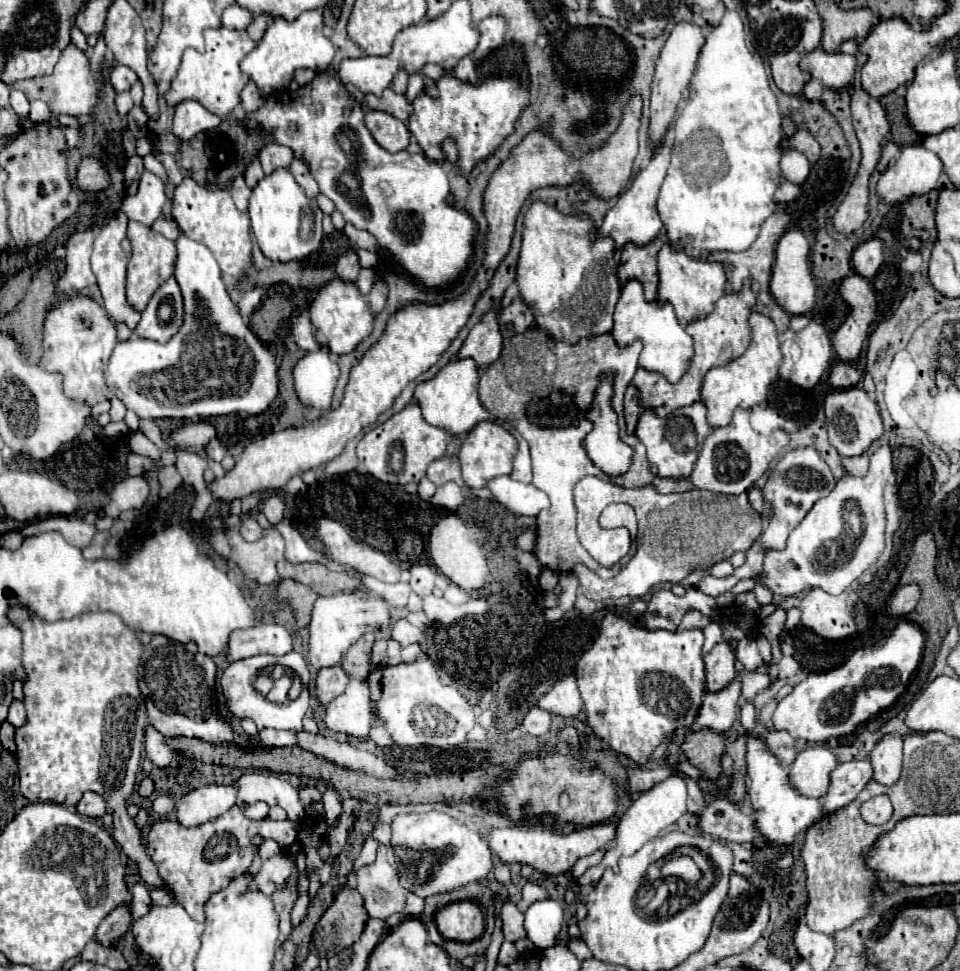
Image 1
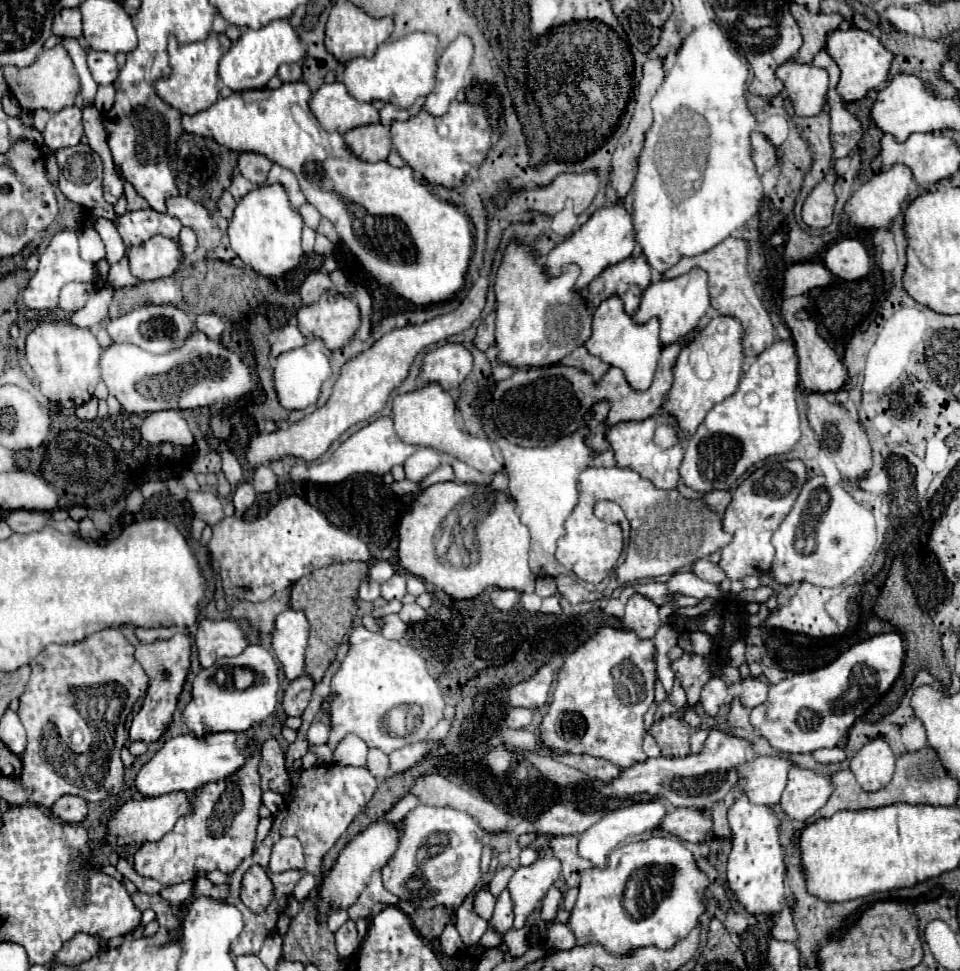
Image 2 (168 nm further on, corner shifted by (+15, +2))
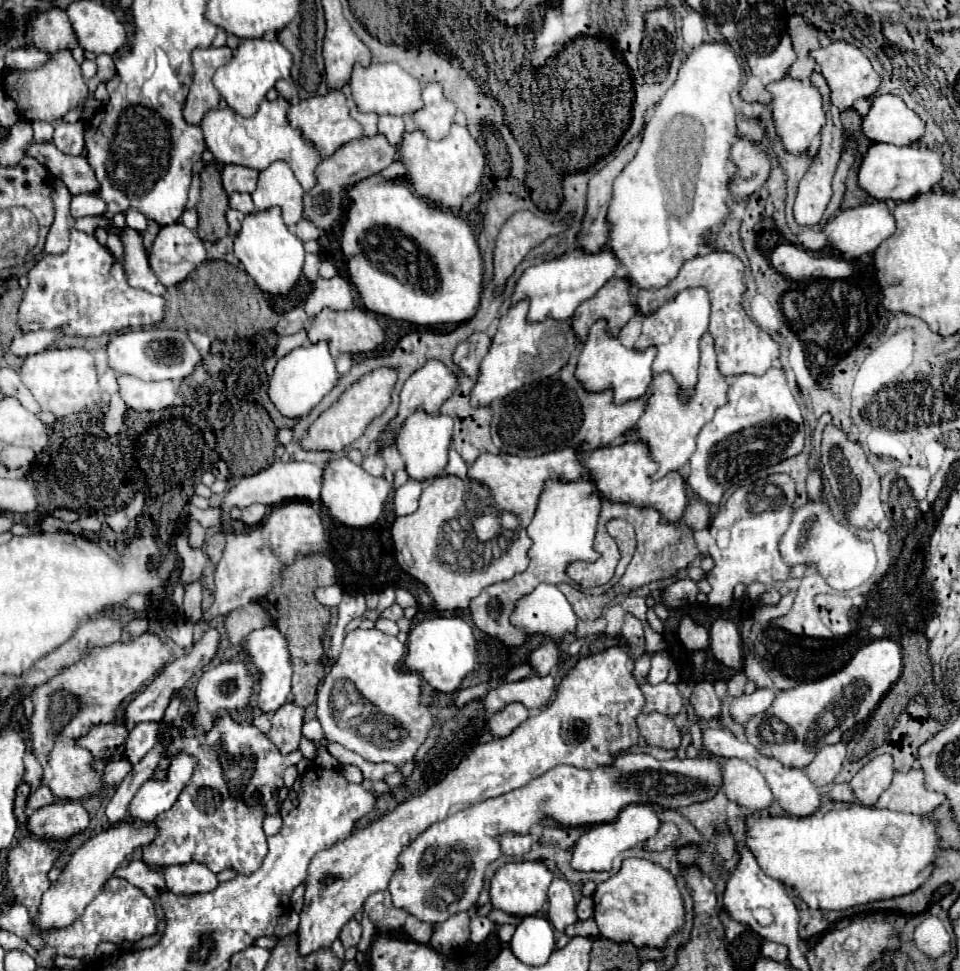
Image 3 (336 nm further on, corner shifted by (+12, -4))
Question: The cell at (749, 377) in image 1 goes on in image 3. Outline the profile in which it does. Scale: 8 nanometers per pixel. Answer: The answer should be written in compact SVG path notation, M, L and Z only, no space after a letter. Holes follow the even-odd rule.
M705 333L701 337L699 381L695 385L693 395L689 395L687 399L681 399L681 387L671 377L671 373L661 373L659 377L653 379L647 411L639 419L639 423L637 423L635 431L633 431L635 437L649 443L651 455L659 463L659 471L655 473L653 479L663 477L669 471L679 469L689 461L689 457L695 451L695 439L697 439L699 431L703 429L703 425L713 419L713 415L715 415L713 411L727 405L727 391L729 391L729 383L727 383L725 375L721 375L721 371L719 371L715 349L713 349L713 339L711 339L709 333Z

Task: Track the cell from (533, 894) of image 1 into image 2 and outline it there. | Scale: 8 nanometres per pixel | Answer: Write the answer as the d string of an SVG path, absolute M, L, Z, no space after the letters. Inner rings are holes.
M504 889L496 899L496 907L494 907L494 913L492 913L488 925L504 935L512 927L512 921L514 921L514 917L512 917L512 901L508 897L508 889Z

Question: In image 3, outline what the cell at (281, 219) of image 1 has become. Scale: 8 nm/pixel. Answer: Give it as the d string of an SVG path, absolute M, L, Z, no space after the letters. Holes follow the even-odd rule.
M271 207L265 211L245 215L243 227L235 237L235 257L243 263L245 271L255 279L261 291L277 295L287 293L301 277L305 249L303 241L297 235L293 235L289 227L283 223L281 209Z

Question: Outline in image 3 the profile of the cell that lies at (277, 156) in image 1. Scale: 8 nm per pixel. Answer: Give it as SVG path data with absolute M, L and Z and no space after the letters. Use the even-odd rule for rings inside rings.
M225 165L221 177L223 177L223 187L227 193L235 193L235 191L253 193L257 187L259 171L243 167L243 165Z

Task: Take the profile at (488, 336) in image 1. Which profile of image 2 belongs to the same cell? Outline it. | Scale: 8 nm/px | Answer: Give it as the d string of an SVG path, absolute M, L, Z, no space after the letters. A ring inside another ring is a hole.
M444 343L428 351L422 359L422 383L438 383L442 389L458 387L472 371L472 355L462 345Z

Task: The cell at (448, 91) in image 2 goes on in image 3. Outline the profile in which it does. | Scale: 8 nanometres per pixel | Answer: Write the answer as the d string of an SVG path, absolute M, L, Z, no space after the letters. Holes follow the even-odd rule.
M439 83L425 85L423 101L425 107L413 115L417 127L431 139L443 139L455 117L455 103L443 95L443 87Z

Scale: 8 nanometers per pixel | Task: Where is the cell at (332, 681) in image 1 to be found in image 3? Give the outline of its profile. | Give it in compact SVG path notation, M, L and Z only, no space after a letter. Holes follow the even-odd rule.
M287 701L283 707L279 707L273 717L273 729L269 733L269 739L277 745L277 749L287 755L299 747L301 741L301 727L303 727L305 709L295 705L293 701Z

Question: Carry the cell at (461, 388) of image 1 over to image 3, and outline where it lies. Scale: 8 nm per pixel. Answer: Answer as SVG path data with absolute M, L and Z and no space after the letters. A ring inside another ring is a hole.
M415 411L411 417L407 417L407 421L399 429L395 445L405 461L405 467L411 479L437 477L439 471L445 469L451 433L453 433L453 419L449 415L441 415L441 413L431 415L427 411Z

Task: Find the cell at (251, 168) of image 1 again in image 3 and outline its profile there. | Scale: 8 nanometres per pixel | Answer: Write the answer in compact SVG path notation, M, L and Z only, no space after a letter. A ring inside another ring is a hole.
M235 193L235 195L231 195L231 197L229 197L229 205L231 205L233 209L239 209L241 213L253 213L253 211L255 211L249 193Z

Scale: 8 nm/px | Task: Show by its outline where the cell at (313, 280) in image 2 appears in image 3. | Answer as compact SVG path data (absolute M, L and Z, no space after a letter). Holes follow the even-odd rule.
M299 305L299 307L295 307L283 315L283 321L279 321L275 331L279 335L293 335L293 333L301 331L305 327L305 323L307 323L307 313L305 313L303 305Z

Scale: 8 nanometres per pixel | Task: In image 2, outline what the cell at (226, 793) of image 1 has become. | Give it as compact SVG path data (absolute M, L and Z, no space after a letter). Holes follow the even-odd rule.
M176 791L176 793L168 793L168 795L162 795L162 797L154 797L154 799L140 799L140 801L124 803L108 819L108 825L106 825L108 837L106 837L104 845L128 847L128 845L142 845L146 841L158 841L160 837L164 837L174 827L178 817L190 813L192 797L194 797L192 791Z

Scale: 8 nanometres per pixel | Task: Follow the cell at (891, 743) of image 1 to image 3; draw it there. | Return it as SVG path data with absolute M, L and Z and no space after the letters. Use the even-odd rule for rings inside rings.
M877 755L867 765L863 765L857 775L849 781L851 789L855 791L855 797L861 805L875 805L879 795L891 785L893 779L893 763L891 755Z

